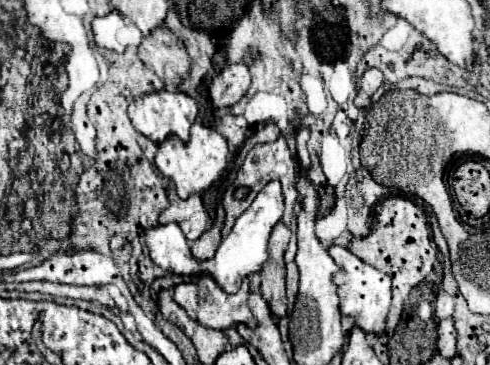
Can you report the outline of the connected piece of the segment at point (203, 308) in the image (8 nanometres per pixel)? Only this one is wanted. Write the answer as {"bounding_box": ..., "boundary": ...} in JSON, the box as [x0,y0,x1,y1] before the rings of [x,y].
{"bounding_box":[173,276,257,330],"boundary":[[[201,276],[197,282],[181,282],[173,288],[173,298],[175,302],[187,310],[189,318],[201,322],[207,328],[215,328],[215,330],[227,330],[233,324],[247,324],[251,328],[257,326],[249,306],[247,306],[247,296],[249,296],[249,282],[247,278],[243,280],[241,288],[237,294],[223,294],[223,290],[219,290],[219,286],[215,284],[215,280],[211,276]]]}

